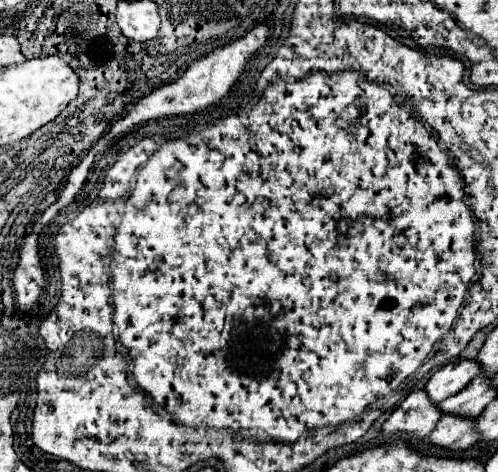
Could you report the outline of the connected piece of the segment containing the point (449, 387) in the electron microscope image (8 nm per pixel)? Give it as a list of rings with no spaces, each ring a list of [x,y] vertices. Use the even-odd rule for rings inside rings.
[[[454,360],[454,362],[448,362],[446,366],[438,368],[430,376],[430,380],[426,384],[426,392],[428,392],[430,400],[442,402],[444,398],[460,392],[478,374],[480,374],[478,360]]]

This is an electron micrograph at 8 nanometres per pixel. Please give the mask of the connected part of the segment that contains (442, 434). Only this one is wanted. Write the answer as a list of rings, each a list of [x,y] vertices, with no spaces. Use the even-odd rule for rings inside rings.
[[[444,414],[434,432],[428,436],[428,442],[448,450],[466,450],[478,442],[476,418]]]

